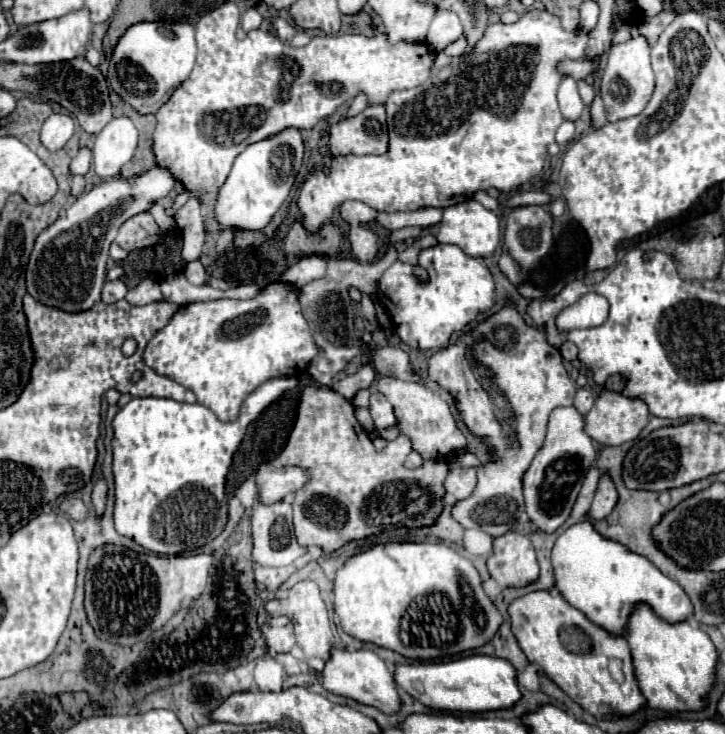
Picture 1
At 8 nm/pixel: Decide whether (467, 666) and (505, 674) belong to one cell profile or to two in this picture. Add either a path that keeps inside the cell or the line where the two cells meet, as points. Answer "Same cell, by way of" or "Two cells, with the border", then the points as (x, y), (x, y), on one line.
Same cell, by way of (503, 670)

